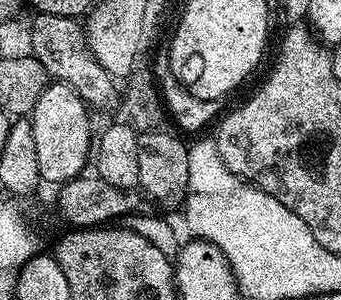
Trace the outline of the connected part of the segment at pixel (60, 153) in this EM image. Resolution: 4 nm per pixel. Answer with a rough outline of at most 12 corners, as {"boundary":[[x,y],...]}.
{"boundary":[[47,85],[30,126],[40,175],[61,187],[92,157],[91,110]]}

